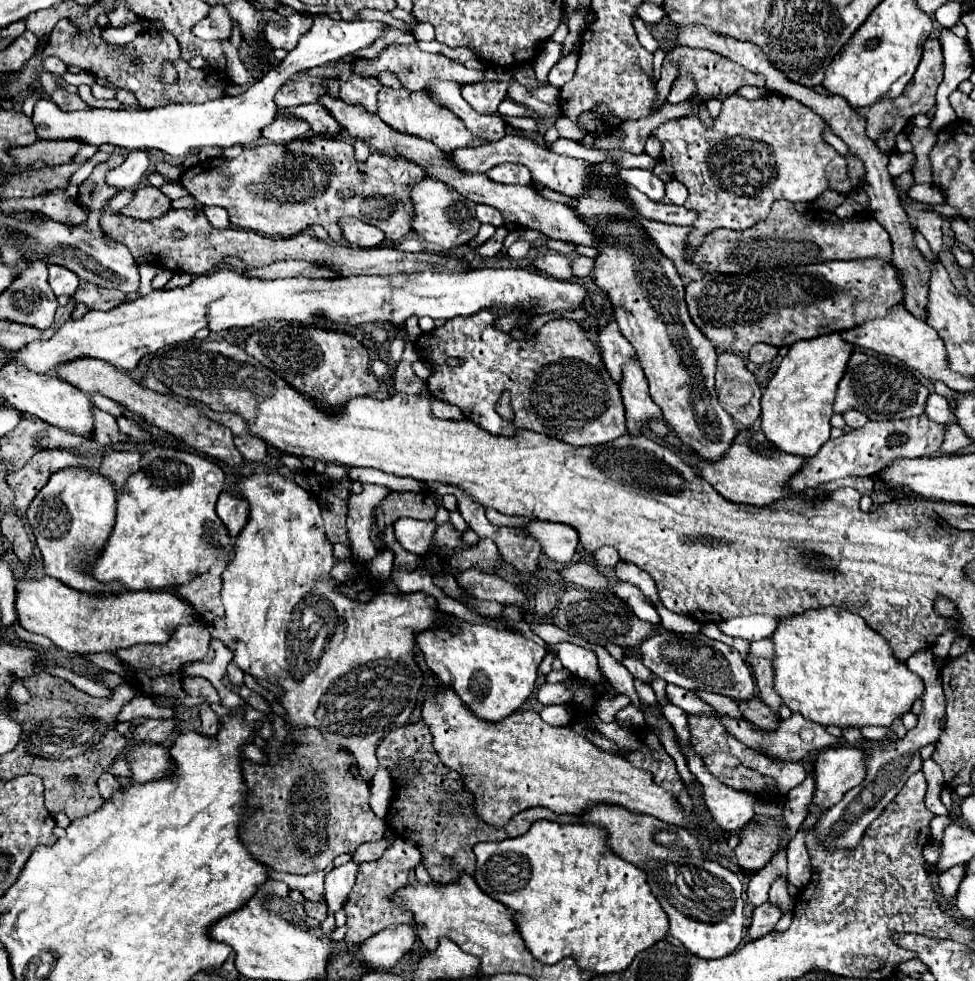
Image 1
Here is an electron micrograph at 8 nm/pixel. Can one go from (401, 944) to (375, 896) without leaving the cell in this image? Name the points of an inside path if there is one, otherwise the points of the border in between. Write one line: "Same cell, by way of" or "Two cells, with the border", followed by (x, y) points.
Two cells, with the border (358, 945), (359, 942), (375, 936), (375, 934), (385, 930), (385, 928), (389, 928), (389, 926), (398, 926), (399, 924), (415, 926)

